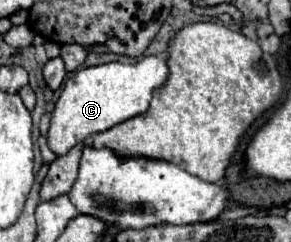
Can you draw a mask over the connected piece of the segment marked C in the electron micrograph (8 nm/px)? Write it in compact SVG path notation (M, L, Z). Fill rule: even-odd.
M149 55L135 65L125 63L105 63L97 67L79 69L67 79L63 91L53 107L51 125L47 131L49 149L61 157L77 143L85 143L99 131L107 131L117 123L123 123L143 111L147 111L151 95L167 79L167 59L159 55Z

